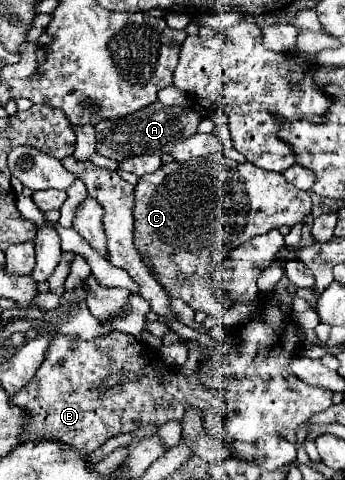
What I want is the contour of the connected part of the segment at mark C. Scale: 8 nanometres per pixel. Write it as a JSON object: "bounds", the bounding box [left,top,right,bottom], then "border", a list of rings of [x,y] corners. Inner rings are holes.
{"bounds":[134,154,310,318],"border":[[[208,154],[204,158],[164,164],[158,172],[140,178],[134,188],[134,246],[138,248],[140,256],[144,256],[146,264],[156,272],[158,282],[170,296],[184,300],[194,310],[222,318],[232,308],[232,304],[210,280],[214,270],[224,264],[230,250],[284,224],[294,226],[304,216],[308,216],[310,210],[310,194],[286,182],[278,172],[266,172],[250,162],[236,164],[232,168],[228,156]]]}

